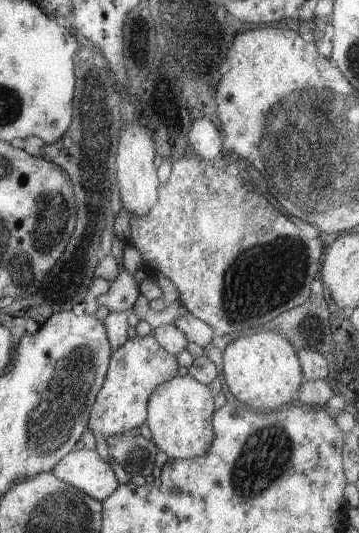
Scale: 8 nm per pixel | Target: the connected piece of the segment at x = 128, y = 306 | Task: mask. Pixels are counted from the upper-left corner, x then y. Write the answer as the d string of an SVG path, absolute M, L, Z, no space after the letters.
M121 263L117 280L110 283L107 290L104 290L96 299L99 307L105 306L109 312L131 312L139 294L140 286L135 284L135 278L125 270Z

